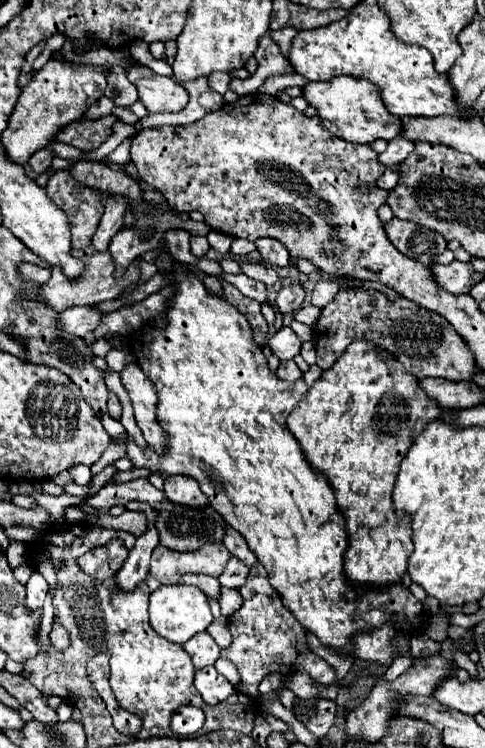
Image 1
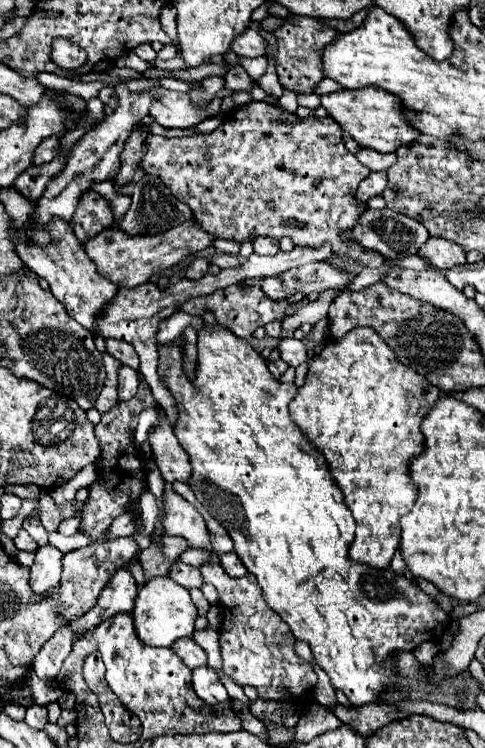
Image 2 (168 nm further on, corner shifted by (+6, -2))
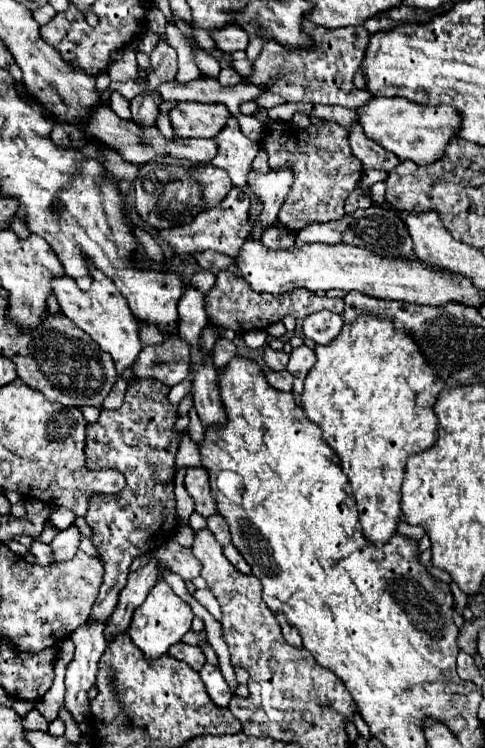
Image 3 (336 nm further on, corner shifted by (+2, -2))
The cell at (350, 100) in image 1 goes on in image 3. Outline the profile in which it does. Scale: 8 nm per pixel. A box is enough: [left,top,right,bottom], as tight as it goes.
[356,98,460,166]

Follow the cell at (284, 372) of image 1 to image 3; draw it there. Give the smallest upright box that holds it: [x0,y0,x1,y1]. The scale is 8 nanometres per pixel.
[264,346,288,370]

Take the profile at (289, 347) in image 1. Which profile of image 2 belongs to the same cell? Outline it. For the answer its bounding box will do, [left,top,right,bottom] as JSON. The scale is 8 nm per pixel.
[278,336,308,366]

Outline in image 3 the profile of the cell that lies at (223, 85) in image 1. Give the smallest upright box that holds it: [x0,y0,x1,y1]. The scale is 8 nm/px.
[244,22,374,108]

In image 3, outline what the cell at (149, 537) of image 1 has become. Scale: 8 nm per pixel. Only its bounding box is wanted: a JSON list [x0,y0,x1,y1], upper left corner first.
[64,626,106,724]

